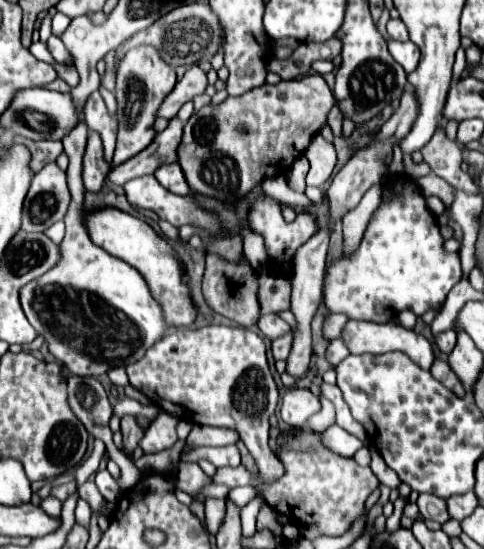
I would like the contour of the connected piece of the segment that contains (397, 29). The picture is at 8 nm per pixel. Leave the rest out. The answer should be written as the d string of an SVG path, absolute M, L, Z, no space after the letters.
M392 18L388 22L388 34L390 34L392 40L400 40L400 42L406 42L408 40L408 30L406 30L404 22L398 20L398 18Z

